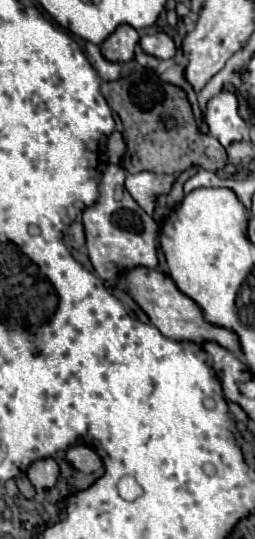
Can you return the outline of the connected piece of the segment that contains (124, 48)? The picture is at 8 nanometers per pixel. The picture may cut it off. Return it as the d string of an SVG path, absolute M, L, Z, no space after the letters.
M118 27L104 43L102 43L102 55L108 61L124 63L134 57L134 49L138 45L138 33L132 27Z

